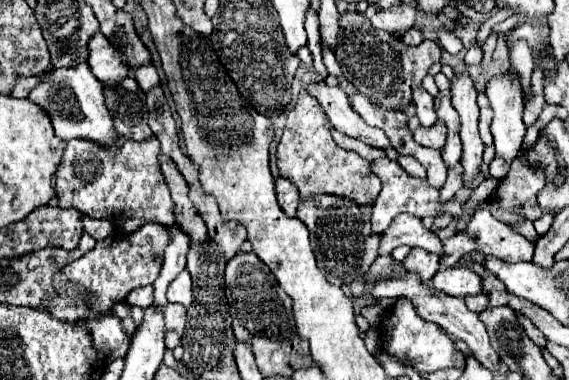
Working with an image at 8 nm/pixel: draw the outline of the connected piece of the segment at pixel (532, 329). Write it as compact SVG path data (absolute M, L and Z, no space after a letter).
M516 311L515 314L518 318L518 322L520 322L524 330L526 330L528 338L530 338L534 344L538 344L540 348L546 348L546 338L544 338L544 334L542 334L542 332L540 332L540 330L538 330L538 328L536 328L536 326L534 326L534 324L532 324L524 315Z

